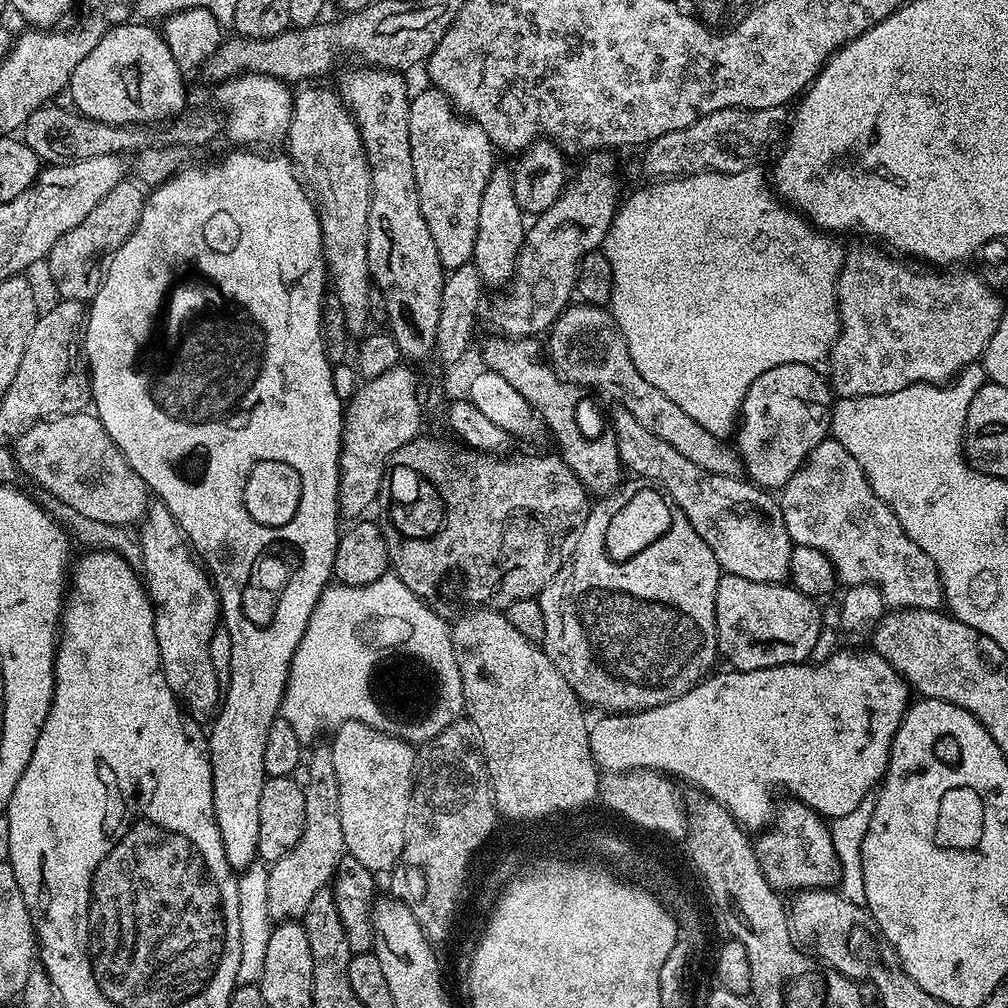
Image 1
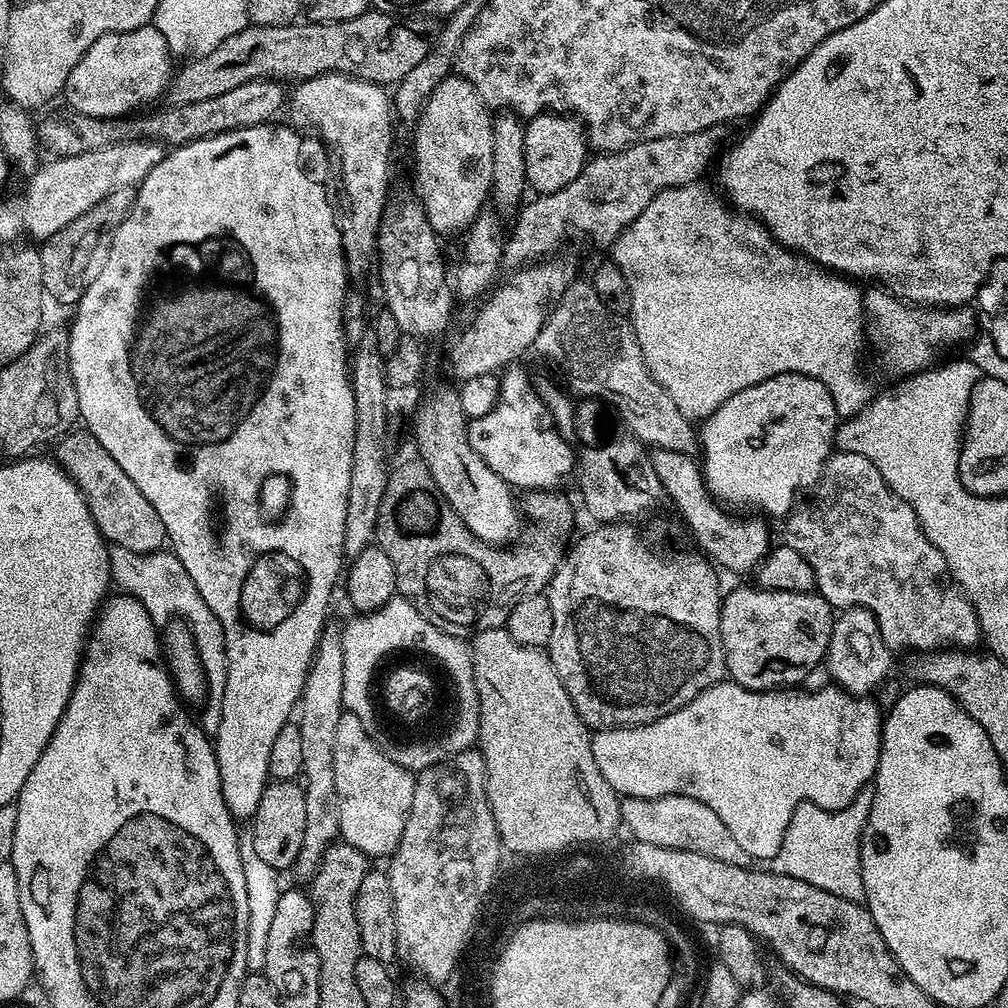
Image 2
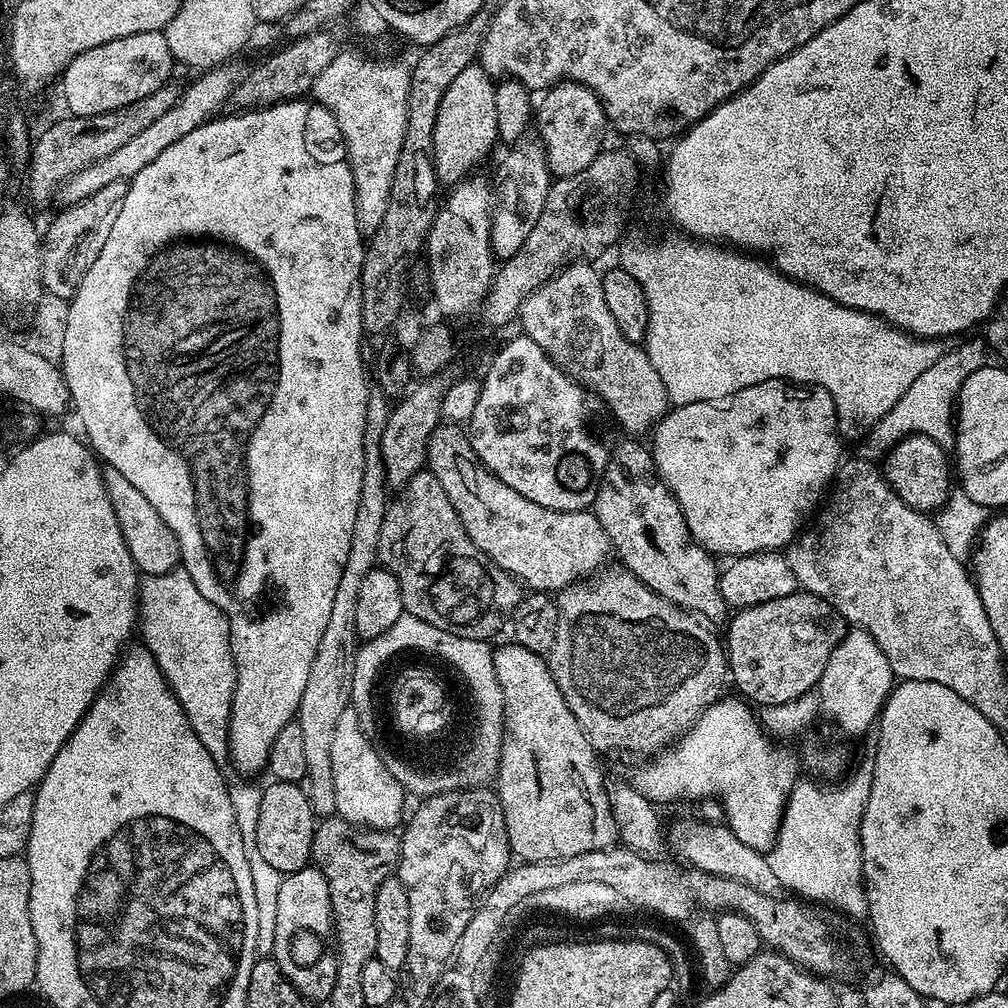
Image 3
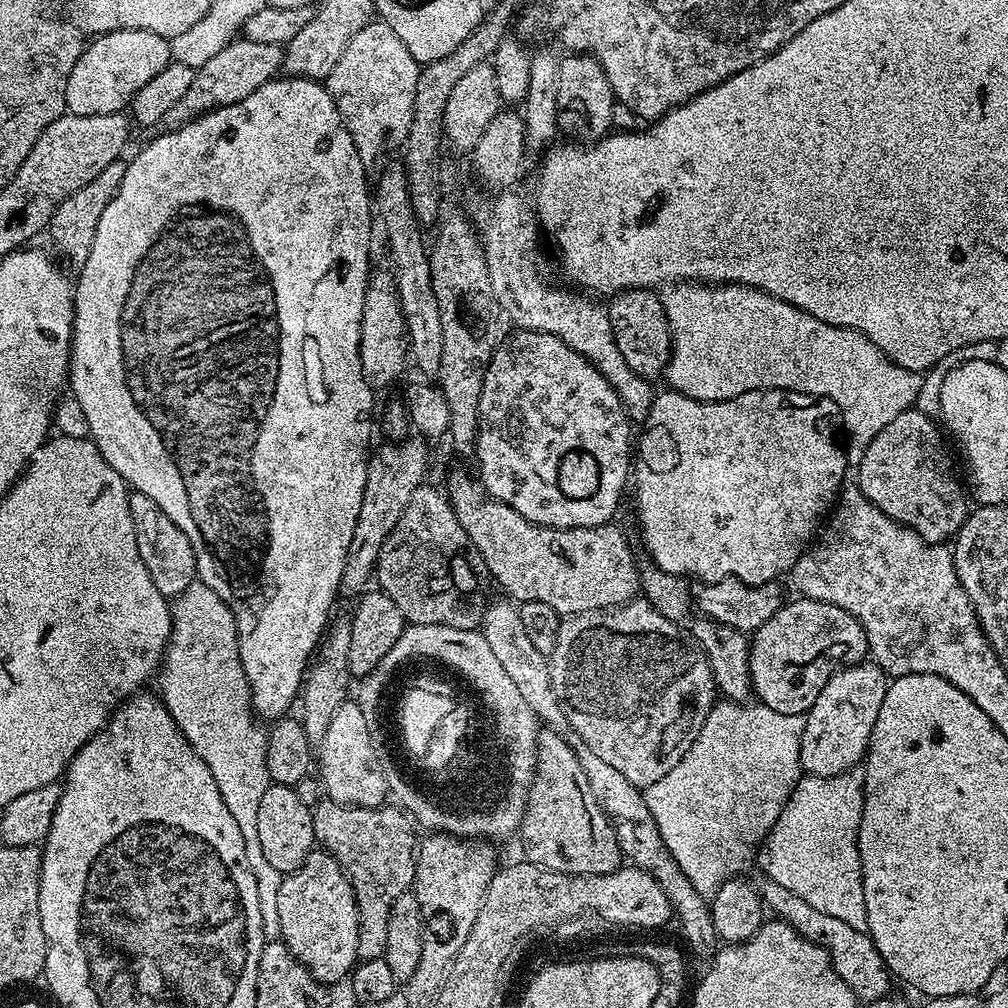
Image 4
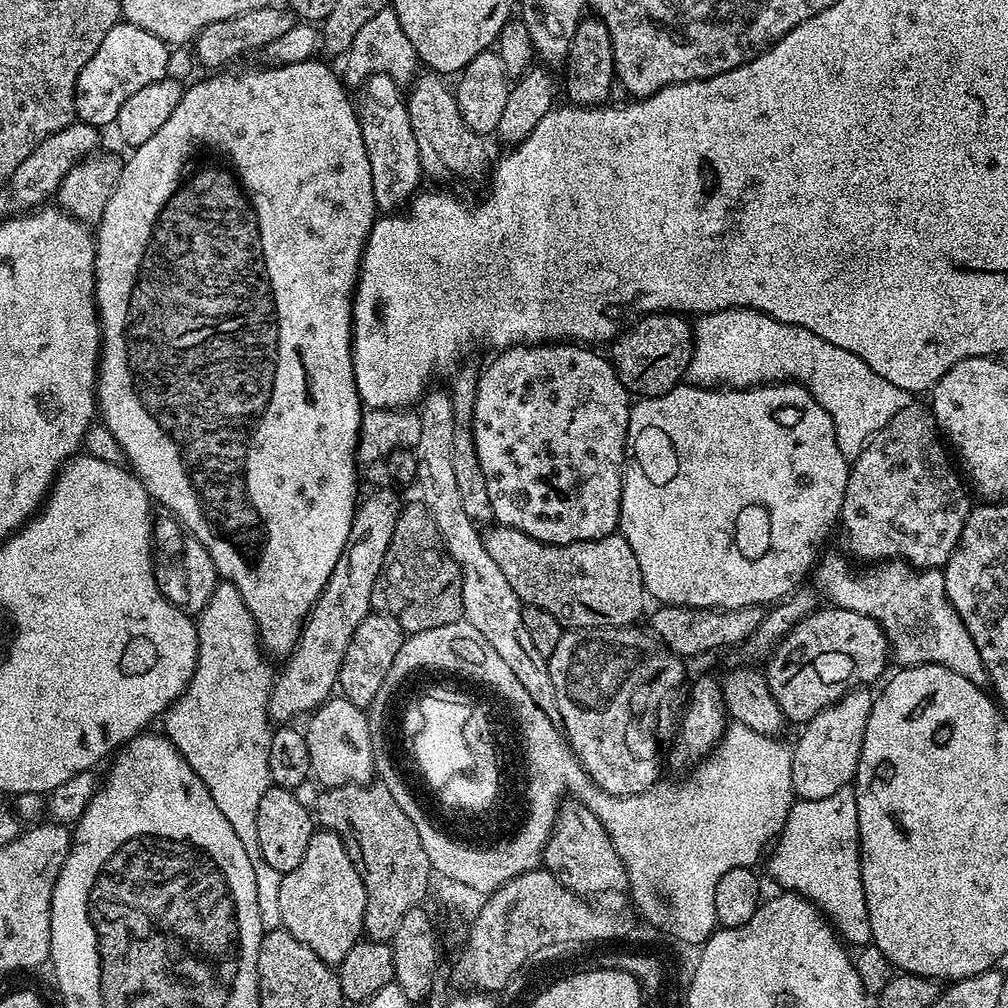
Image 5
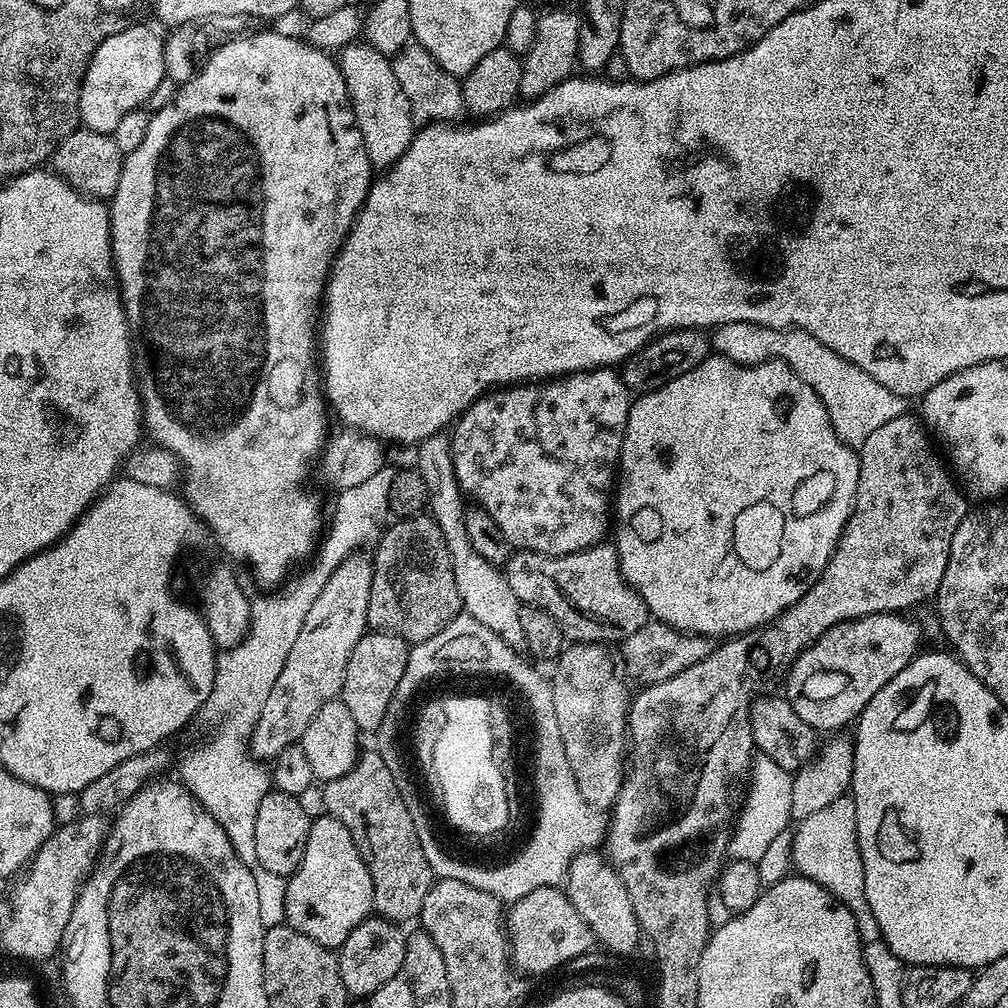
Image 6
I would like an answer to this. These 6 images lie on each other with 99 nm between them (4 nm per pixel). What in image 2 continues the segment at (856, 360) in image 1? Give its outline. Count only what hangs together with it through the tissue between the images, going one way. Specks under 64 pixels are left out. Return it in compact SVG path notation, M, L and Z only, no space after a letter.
M880 286L869 288L872 289L864 292L866 336L871 347L872 344L876 347L876 356L880 359L881 366L890 375L896 376L892 378L925 372L943 357L940 355L951 344L967 345L977 335L978 316L971 307L930 308L909 304L907 300L901 300Z

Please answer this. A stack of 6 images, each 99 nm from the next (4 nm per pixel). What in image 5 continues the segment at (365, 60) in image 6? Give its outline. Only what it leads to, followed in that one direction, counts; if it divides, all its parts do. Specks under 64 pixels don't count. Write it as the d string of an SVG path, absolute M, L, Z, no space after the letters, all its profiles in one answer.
M374 74L359 85L354 96L356 117L360 120L366 158L370 158L370 182L374 182L374 202L384 214L403 209L421 187L422 173L418 158L418 141L410 130L410 114L401 85L386 74Z

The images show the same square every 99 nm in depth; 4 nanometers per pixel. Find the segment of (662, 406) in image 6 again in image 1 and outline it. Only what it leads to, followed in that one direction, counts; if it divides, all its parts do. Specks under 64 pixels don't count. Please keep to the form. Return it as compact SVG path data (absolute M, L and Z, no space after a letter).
M790 362L786 366L774 366L774 370L766 370L762 378L750 386L746 398L740 407L738 427L734 432L734 447L740 454L743 471L753 484L765 490L779 490L788 479L806 462L806 458L829 435L832 422L832 405L834 393L829 381L820 376L810 364Z

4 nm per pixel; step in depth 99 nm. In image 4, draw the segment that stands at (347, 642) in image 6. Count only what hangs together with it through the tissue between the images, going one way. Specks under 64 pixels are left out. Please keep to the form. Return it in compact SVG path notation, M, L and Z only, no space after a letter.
M412 434L396 443L382 444L377 452L375 449L368 457L362 510L358 510L358 522L354 522L354 538L350 538L348 561L340 583L345 593L360 594L369 587L370 577L376 570L378 554L382 550L382 542L386 542L386 538L390 538L390 530L398 526L398 518L402 518L402 510L406 510L406 502L410 502L410 494L414 494L414 490L425 483L427 477L424 476L428 472L429 441L427 439Z

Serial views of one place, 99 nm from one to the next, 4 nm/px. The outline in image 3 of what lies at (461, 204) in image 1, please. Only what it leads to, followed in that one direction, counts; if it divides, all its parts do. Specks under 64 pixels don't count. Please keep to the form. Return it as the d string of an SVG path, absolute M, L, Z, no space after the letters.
M473 62L453 80L438 105L433 132L433 170L441 185L455 186L465 176L475 173L476 168L488 156L488 151L498 144L496 131L498 117L494 111L493 77L484 73L479 63Z

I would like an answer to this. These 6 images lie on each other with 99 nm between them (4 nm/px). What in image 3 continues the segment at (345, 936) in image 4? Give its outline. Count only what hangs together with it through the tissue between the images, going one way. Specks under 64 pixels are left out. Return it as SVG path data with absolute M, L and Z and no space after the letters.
M315 866L300 868L296 872L289 872L284 876L282 887L278 890L278 922L274 925L274 946L272 947L272 956L276 965L282 970L285 978L292 983L294 990L298 990L298 994L303 996L309 1002L326 1002L330 998L330 994L334 990L334 978L338 974L338 966L336 965L335 955L320 956L313 964L295 964L292 961L292 939L299 932L309 932L312 936L324 936L333 931L332 926L332 907L330 906L330 886L326 882L326 878L320 873L320 869Z

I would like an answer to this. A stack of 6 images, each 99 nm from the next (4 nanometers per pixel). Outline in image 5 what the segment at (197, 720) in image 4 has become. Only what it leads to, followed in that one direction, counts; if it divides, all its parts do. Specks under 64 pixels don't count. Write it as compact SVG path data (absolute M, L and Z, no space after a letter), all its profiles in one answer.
M227 582L217 583L214 594L208 604L195 617L196 633L198 634L198 662L190 682L184 693L177 698L172 707L162 717L163 735L186 758L186 762L206 782L206 790L210 790L210 798L214 798L218 810L222 810L226 822L234 826L234 834L242 841L246 855L250 857L250 866L254 866L256 885L258 886L258 910L262 914L265 929L281 927L278 914L278 886L282 873L274 870L262 858L262 850L258 846L258 802L268 788L273 787L270 778L270 738L274 731L273 721L268 714L268 693L274 683L274 672L262 657L260 633L256 631L256 623L246 606L240 600L238 590Z

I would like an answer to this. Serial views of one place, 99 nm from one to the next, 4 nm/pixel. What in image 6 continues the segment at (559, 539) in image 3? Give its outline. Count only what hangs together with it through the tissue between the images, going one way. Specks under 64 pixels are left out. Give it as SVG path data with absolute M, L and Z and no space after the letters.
M601 542L581 552L561 556L516 550L508 557L506 575L510 590L514 590L521 605L546 610L546 614L550 614L560 623L560 628L569 641L585 644L609 642L608 640L623 642L627 636L642 630L642 626L650 623L646 602L628 585L622 574L615 543Z

